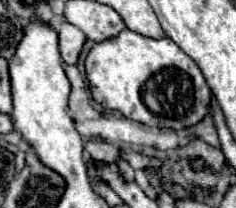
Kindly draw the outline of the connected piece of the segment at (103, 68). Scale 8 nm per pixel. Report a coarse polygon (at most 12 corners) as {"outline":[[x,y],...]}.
{"outline":[[168,37],[94,43],[90,93],[150,127],[210,111],[198,65]]}

